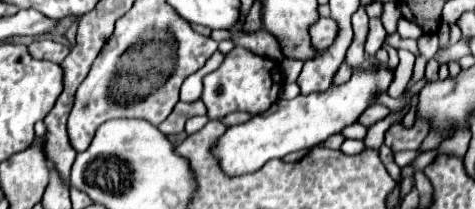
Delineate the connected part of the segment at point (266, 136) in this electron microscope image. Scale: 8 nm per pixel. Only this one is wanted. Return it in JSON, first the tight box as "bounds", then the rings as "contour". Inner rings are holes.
{"bounds":[217,64,395,174],"contour":[[[361,64],[353,70],[345,84],[333,84],[325,92],[297,96],[293,100],[277,100],[267,112],[253,116],[249,122],[231,126],[217,142],[217,158],[225,174],[247,174],[259,170],[273,158],[283,158],[291,152],[311,150],[315,144],[325,142],[331,134],[355,124],[363,110],[375,104],[381,92],[387,92],[395,72],[387,64]]]}

